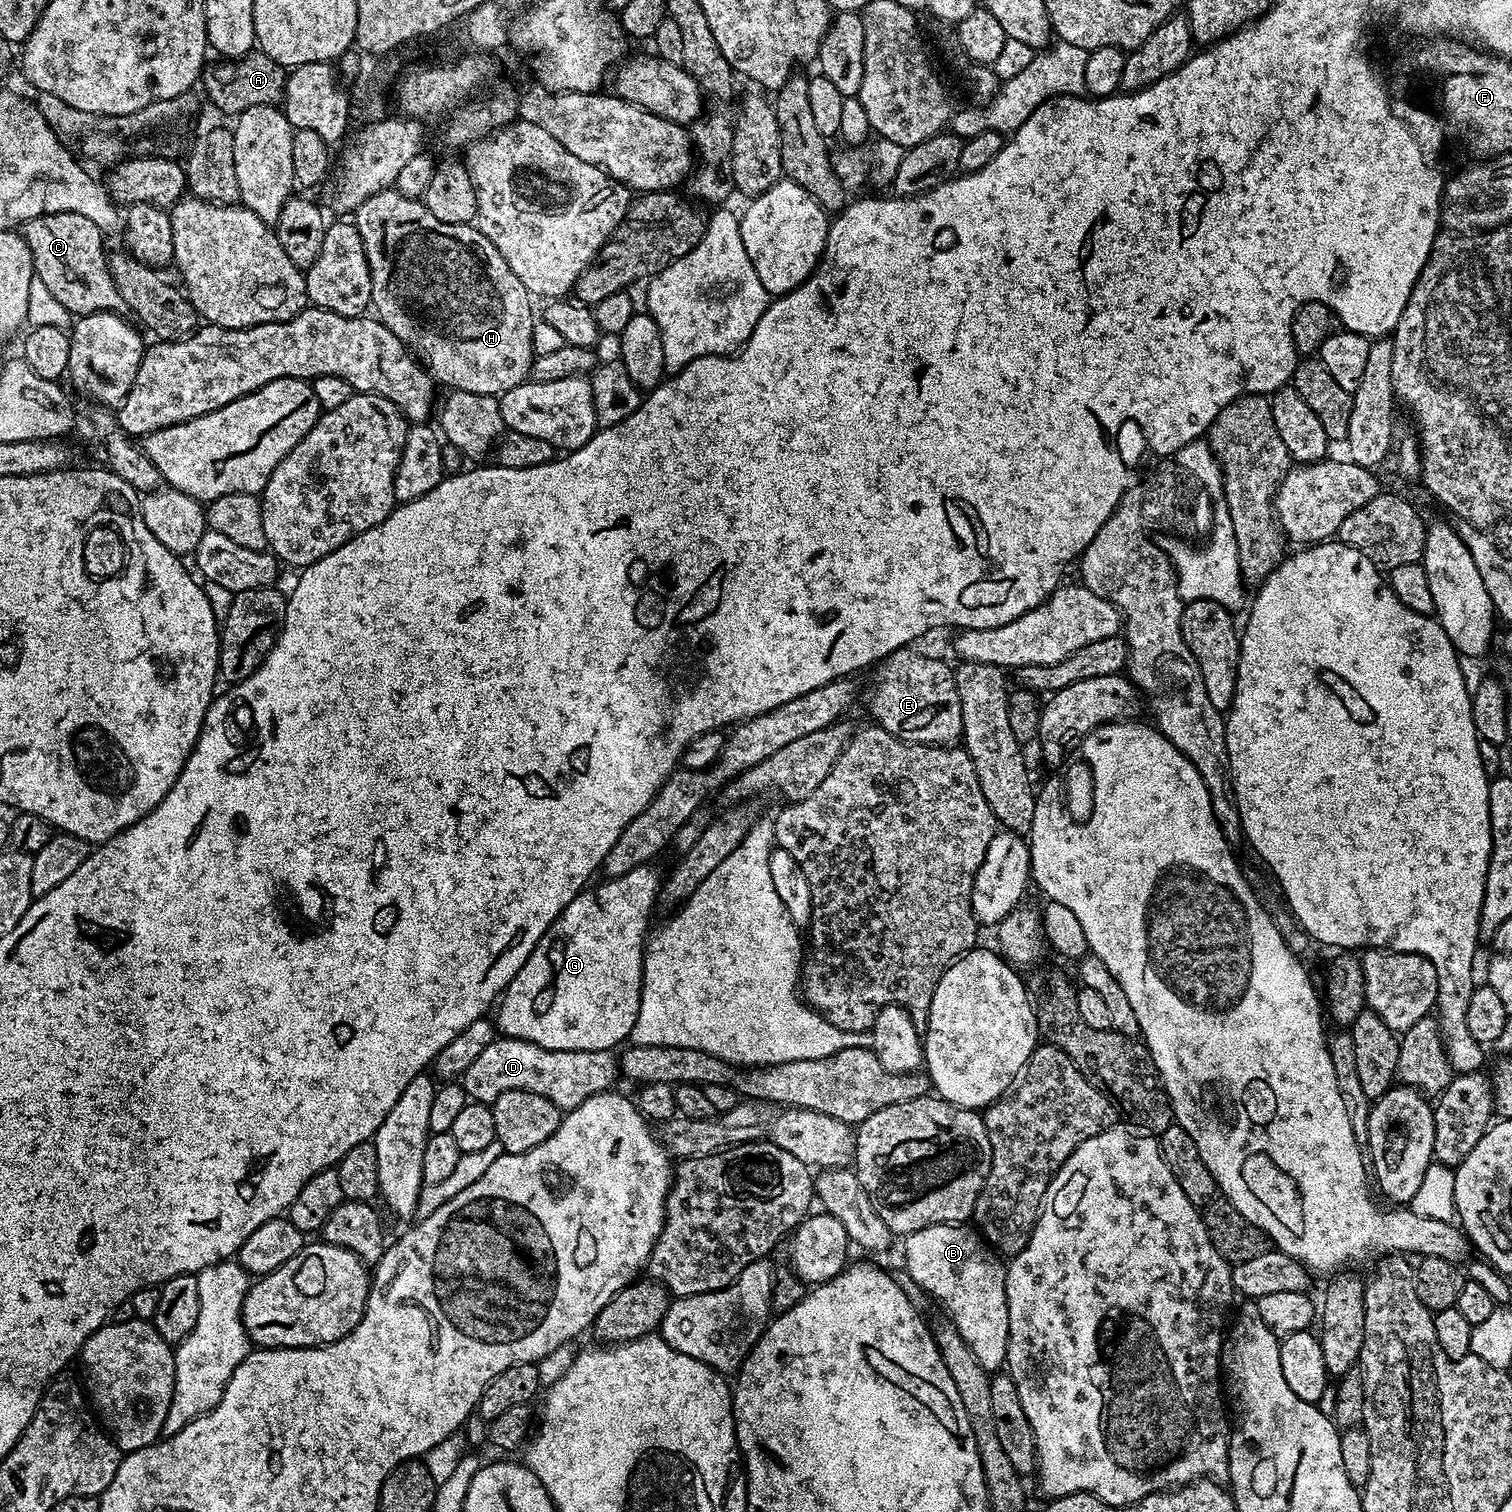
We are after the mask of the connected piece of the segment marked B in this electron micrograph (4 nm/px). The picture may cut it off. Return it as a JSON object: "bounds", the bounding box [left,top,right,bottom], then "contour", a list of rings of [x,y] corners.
{"bounds":[903,1224,1010,1374],"contour":[[[935,1224],[907,1233],[903,1237],[903,1267],[923,1293],[931,1299],[933,1296],[948,1311],[945,1312],[947,1319],[952,1321],[980,1365],[989,1374],[996,1374],[1008,1359],[1010,1318],[1006,1306],[1006,1264],[969,1228],[959,1224]]]}

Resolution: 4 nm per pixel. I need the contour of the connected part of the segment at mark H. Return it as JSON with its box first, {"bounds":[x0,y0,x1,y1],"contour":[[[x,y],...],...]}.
{"bounds":[354,187,534,398],"contour":[[[395,187],[366,198],[355,210],[354,223],[362,234],[370,266],[375,315],[414,353],[437,385],[499,398],[528,380],[534,359],[530,346],[534,300],[486,234],[472,224],[451,224],[434,218],[423,199],[404,196]]]}

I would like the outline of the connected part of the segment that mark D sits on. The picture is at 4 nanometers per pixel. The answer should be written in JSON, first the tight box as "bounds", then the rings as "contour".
{"bounds":[462,1038,618,1110],"contour":[[[497,1038],[493,1040],[462,1077],[464,1093],[469,1101],[491,1106],[496,1096],[506,1090],[526,1090],[530,1094],[542,1094],[550,1098],[561,1110],[580,1107],[586,1098],[599,1092],[607,1092],[618,1079],[618,1060],[611,1051],[606,1052],[555,1052],[525,1040]]]}

